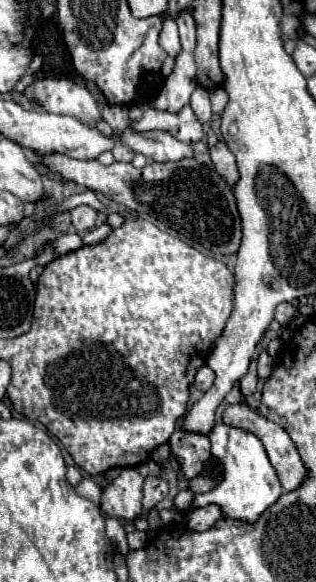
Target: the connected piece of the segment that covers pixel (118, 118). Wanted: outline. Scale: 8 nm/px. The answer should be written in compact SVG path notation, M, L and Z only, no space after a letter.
M105 105L101 115L113 131L123 131L123 127L129 125L127 111L129 111L129 107L125 107L125 105Z

